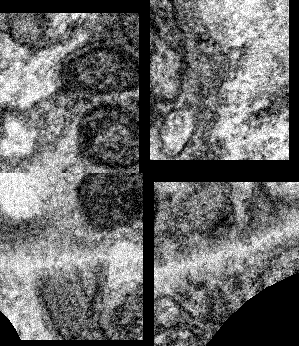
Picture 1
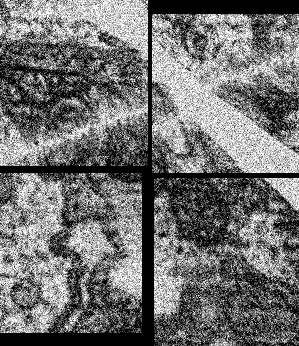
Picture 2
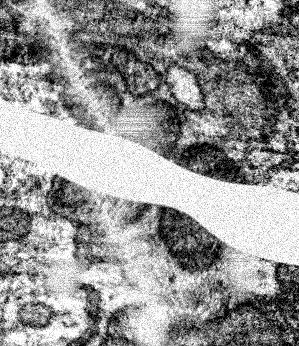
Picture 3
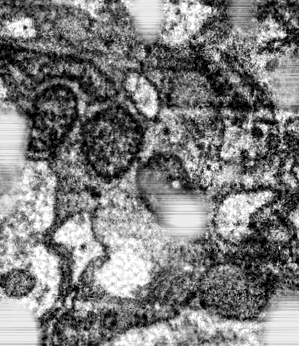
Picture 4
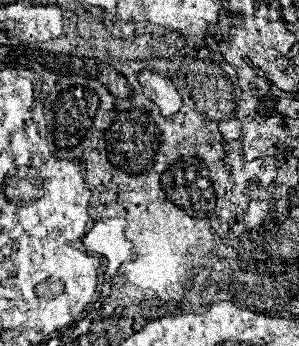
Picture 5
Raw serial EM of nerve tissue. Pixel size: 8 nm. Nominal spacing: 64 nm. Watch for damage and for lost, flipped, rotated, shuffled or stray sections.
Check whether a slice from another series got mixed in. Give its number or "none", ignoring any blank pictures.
none

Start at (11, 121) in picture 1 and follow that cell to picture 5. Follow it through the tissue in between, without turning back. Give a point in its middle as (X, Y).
(106, 238)

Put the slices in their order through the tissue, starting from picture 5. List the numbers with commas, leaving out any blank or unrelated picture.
5, 4, 3, 2, 1

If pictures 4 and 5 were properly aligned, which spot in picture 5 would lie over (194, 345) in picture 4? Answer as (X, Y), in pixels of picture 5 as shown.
(225, 345)

